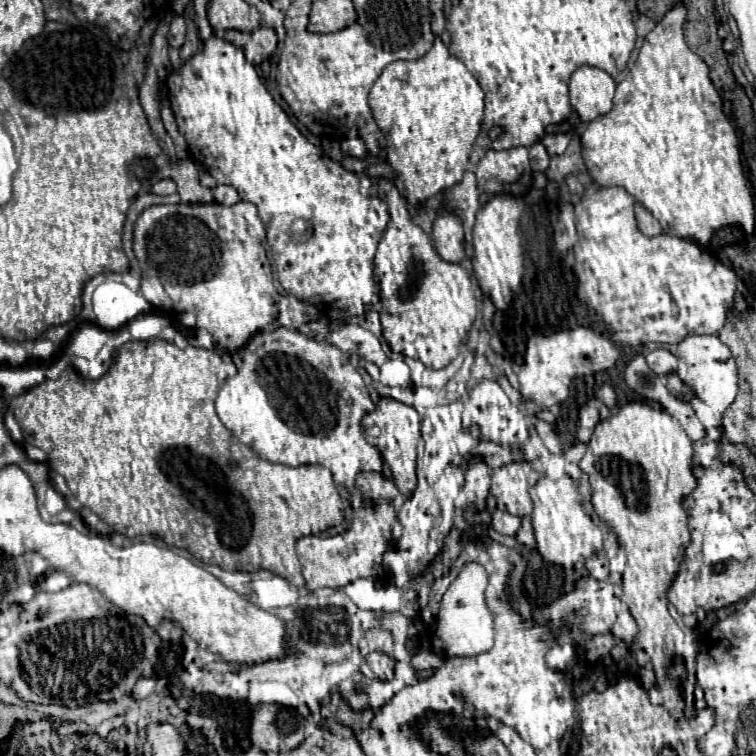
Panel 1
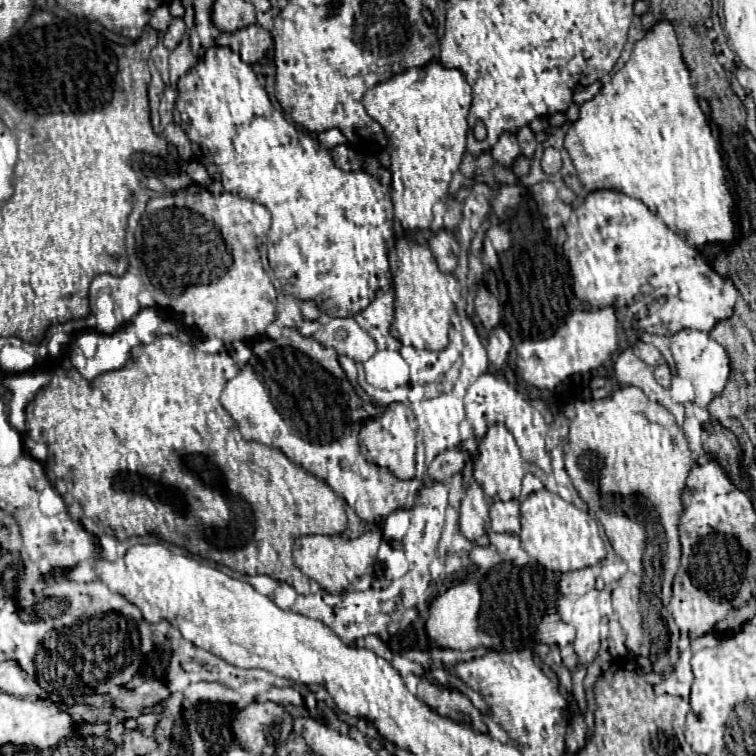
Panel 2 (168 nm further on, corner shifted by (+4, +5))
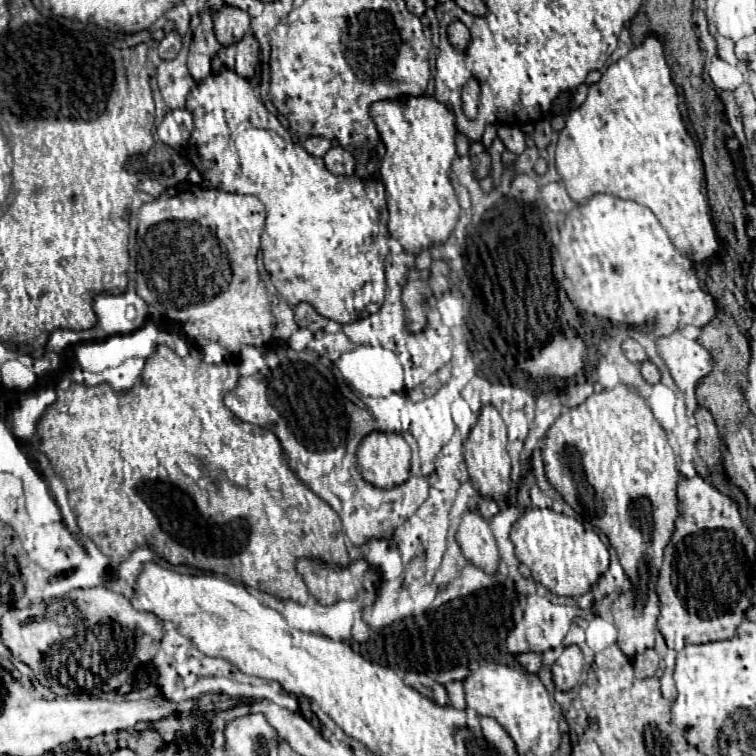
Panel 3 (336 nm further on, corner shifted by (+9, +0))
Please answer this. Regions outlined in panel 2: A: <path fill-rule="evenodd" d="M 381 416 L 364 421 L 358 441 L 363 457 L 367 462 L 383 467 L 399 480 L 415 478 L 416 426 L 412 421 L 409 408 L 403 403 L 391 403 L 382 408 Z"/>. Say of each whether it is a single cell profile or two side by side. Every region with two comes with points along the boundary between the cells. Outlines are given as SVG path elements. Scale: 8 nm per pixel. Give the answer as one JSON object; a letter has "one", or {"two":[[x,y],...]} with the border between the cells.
{"A":"one"}

